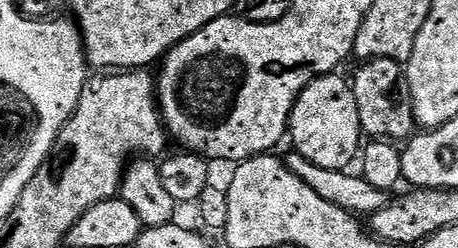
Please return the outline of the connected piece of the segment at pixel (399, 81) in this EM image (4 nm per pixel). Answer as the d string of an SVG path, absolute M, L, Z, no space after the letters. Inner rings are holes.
M378 58L359 65L356 77L351 77L354 102L358 106L360 131L368 138L383 138L388 142L404 142L417 131L414 102L410 98L410 82L405 65L399 60Z

